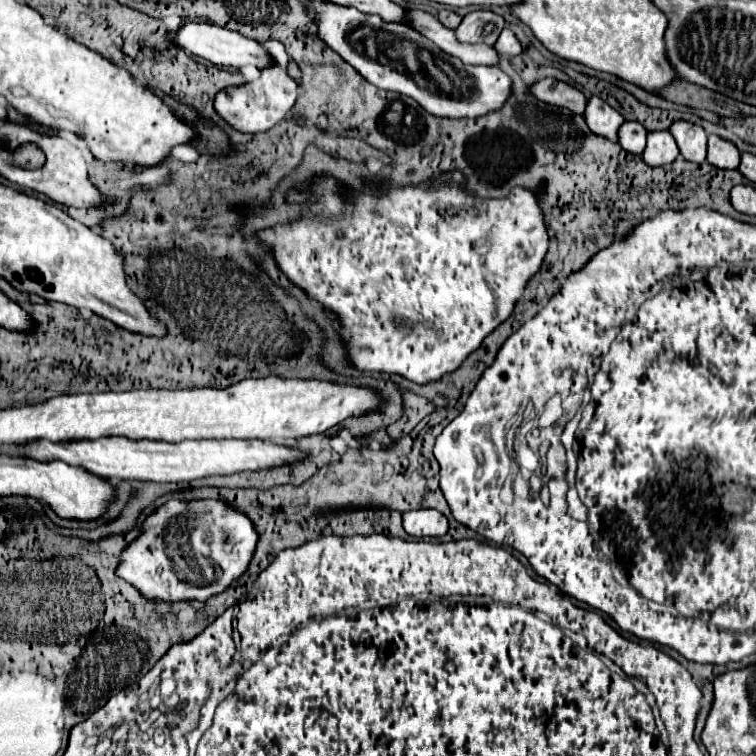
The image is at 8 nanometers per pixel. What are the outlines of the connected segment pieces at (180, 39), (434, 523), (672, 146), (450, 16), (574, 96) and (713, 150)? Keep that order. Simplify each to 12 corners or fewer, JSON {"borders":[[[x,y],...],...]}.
{"borders":[[[187,21],[169,41],[233,67],[271,63],[257,41],[209,21]],[[437,509],[403,515],[413,537],[441,537],[449,523]],[[669,129],[647,133],[643,161],[661,167],[679,157]],[[441,9],[437,17],[445,27],[461,23],[461,15]],[[541,79],[529,89],[537,99],[583,113],[585,95],[569,83]],[[709,135],[707,161],[719,169],[739,167],[735,143]]]}

